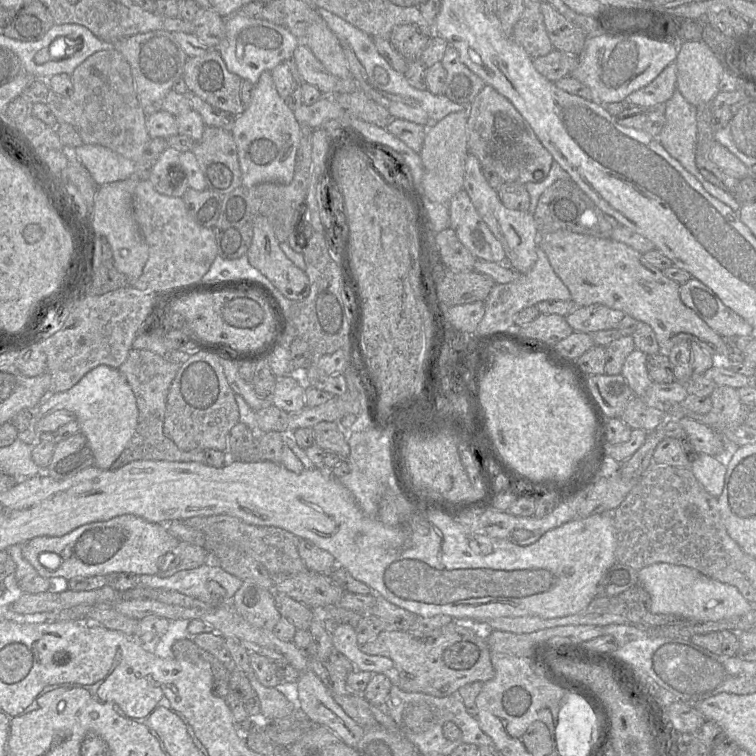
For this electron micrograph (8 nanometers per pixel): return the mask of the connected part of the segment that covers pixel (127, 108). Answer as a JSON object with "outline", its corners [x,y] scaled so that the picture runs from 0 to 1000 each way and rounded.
{"outline":[[[148,61],[118,74],[94,98],[95,126],[86,128],[67,120],[62,138],[77,163],[95,165],[106,177],[110,190],[134,192],[160,206],[181,214],[200,183],[193,171],[194,152],[189,147],[180,124],[171,83],[163,73]]]}

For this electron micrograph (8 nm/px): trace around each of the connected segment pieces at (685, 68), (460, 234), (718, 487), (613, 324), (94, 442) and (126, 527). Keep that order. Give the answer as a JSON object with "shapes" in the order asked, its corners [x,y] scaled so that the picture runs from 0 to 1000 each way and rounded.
{"shapes":[[[[930,53],[902,54],[892,82],[894,85],[894,116],[906,132],[919,142],[937,139],[951,122],[950,111],[958,95],[947,70]]],[[[614,250],[593,269],[595,302],[630,343],[671,348],[663,321],[651,310]]],[[[925,601],[914,611],[913,620],[938,653],[954,655],[962,623],[959,606]]],[[[796,402],[765,406],[750,418],[749,425],[759,438],[786,440],[794,437],[816,435],[828,415]]],[[[132,483],[116,492],[101,509],[89,517],[66,520],[46,540],[46,569],[25,570],[22,581],[34,587],[46,587],[50,582],[49,558],[77,542],[98,546],[106,563],[106,571],[114,578],[123,599],[124,616],[144,622],[167,593],[179,573],[183,560],[183,540],[172,509],[156,488]]],[[[165,680],[104,696],[79,710],[46,710],[29,721],[29,734],[52,761],[70,769],[73,776],[83,776],[89,767],[103,762],[140,762],[151,757],[208,761],[210,739],[226,730],[237,717],[222,704],[220,693],[200,692]]]]}

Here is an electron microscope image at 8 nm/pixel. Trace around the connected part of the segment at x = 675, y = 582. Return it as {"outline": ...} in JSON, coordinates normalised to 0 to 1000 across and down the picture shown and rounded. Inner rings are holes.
{"outline":[[[868,745],[844,755],[845,772],[861,788],[860,808],[923,821],[950,821],[987,812],[996,799],[968,774],[942,766],[921,753],[885,745]]]}

